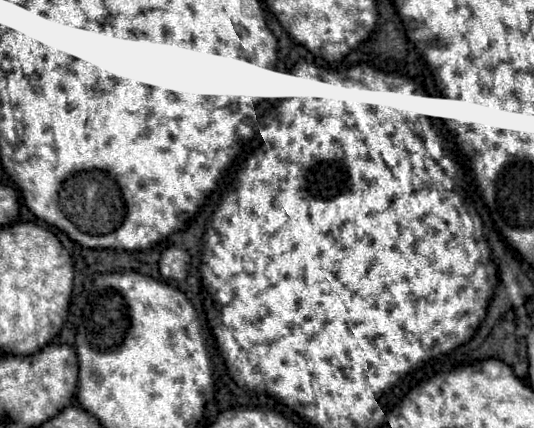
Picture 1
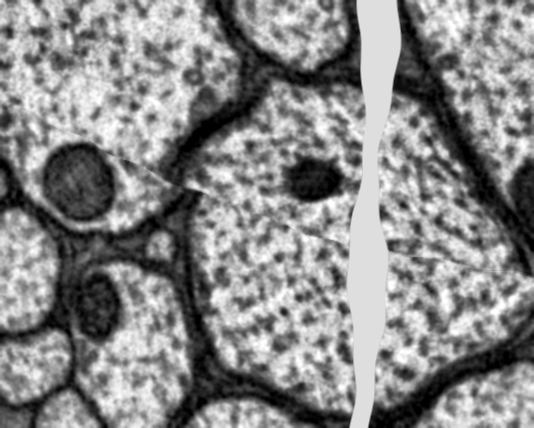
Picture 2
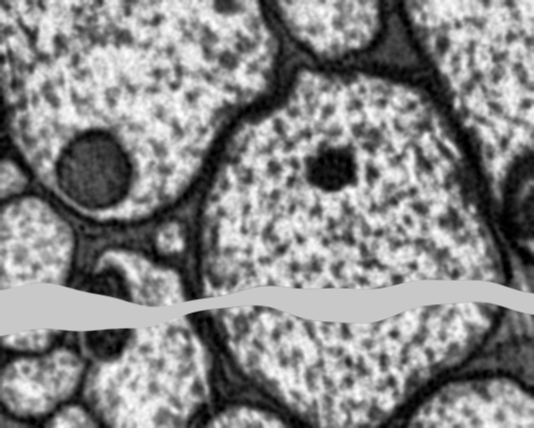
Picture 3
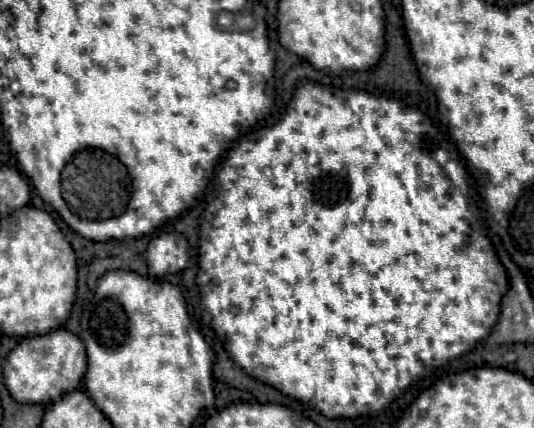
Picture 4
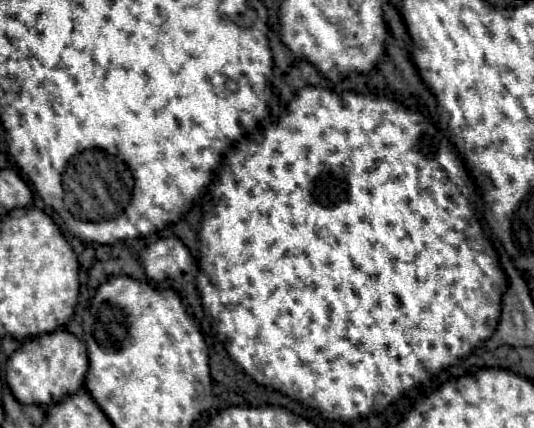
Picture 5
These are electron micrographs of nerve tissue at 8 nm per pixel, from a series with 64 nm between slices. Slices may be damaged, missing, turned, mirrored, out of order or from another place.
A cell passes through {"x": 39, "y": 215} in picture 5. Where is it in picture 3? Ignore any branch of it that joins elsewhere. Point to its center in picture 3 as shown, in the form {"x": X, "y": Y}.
{"x": 21, "y": 254}

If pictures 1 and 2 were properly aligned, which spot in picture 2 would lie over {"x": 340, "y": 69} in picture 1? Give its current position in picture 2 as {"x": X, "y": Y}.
{"x": 317, "y": 82}

